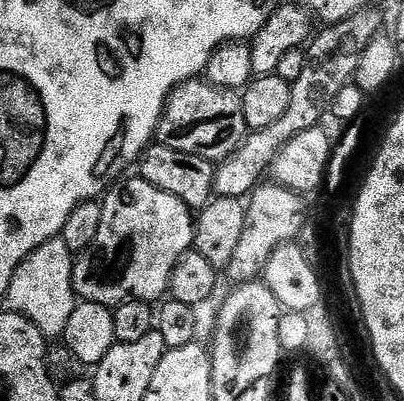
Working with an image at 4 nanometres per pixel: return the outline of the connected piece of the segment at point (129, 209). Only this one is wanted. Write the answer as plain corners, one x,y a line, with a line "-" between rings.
131,200
120,210
115,202
103,206
101,228
90,248
82,251
75,262
75,292
82,301
114,308
135,300
135,290
131,290
131,297
123,290
123,286
127,286
127,274
131,274
131,262
135,262
135,234
139,234
135,222
143,222
138,201

